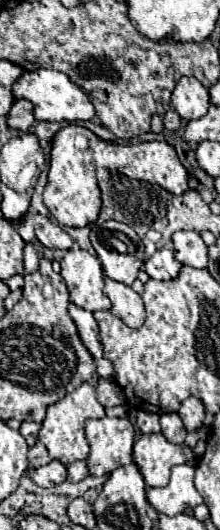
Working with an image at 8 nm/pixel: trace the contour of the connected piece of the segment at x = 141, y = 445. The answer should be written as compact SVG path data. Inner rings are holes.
M162 433L142 435L134 443L134 463L138 465L148 487L164 487L174 465L194 459L194 453L186 445L174 445L166 441Z

